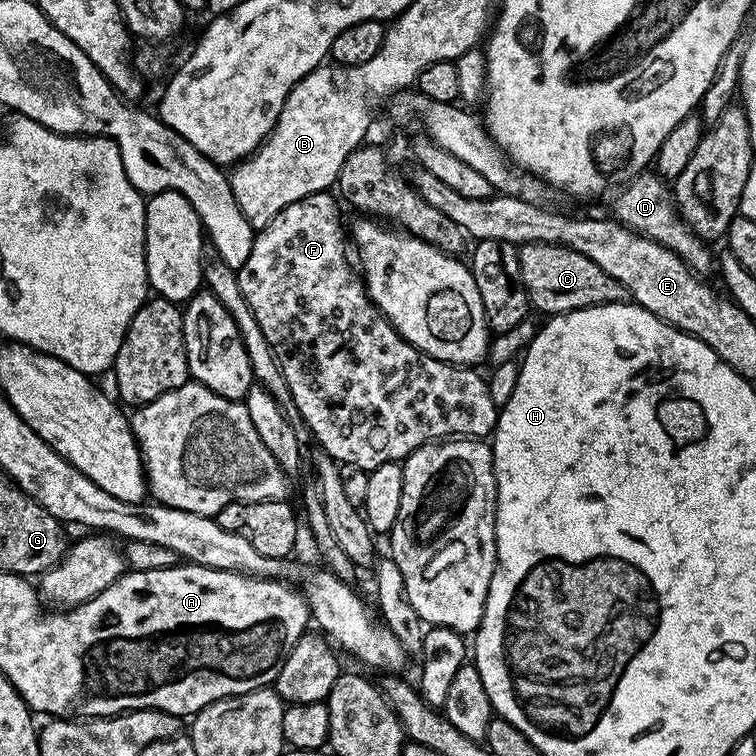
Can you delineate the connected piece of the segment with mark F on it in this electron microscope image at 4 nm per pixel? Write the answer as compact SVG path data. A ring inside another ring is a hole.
M331 191L326 192L315 192L314 194L310 194L306 198L302 198L298 202L290 202L290 206L286 206L283 208L281 212L277 216L275 216L271 222L262 229L259 229L255 233L254 239L252 241L252 249L250 250L250 254L246 258L246 262L239 268L237 271L236 277L238 278L238 286L242 290L242 294L246 298L246 302L250 306L250 310L254 314L254 318L258 322L258 326L262 326L262 334L266 334L266 342L270 342L270 346L272 347L272 352L276 356L276 361L280 364L280 369L282 370L282 374L286 378L286 386L290 386L290 394L294 398L294 406L298 410L298 414L300 415L301 420L303 420L304 425L308 428L311 439L313 441L317 440L320 445L318 445L319 451L325 452L328 456L336 456L338 450L336 450L336 436L338 439L344 443L344 448L348 452L339 453L338 460L340 464L349 464L350 466L358 466L359 468L366 469L374 469L378 466L382 466L386 462L390 462L391 460L397 462L403 462L403 460L409 456L414 450L418 450L423 444L431 444L433 442L439 442L442 440L447 440L449 438L456 437L464 437L464 438L488 438L493 435L495 426L496 426L496 417L498 415L498 405L492 401L490 398L490 390L488 389L487 379L482 375L479 376L479 371L473 370L468 366L457 366L454 364L447 364L445 360L435 360L434 357L428 356L424 352L420 352L417 350L410 342L406 342L402 337L400 337L400 333L396 331L395 328L389 324L388 320L382 313L380 309L376 307L375 304L372 303L371 298L368 296L367 287L362 279L361 273L357 271L354 267L353 261L352 264L348 261L348 252L344 249L344 240L346 244L346 224L344 228L344 224L340 221L340 208L336 205L337 197L333 195ZM336 328L376 328L373 332L356 332L353 336L348 336L344 340L344 345L341 348L336 348Z

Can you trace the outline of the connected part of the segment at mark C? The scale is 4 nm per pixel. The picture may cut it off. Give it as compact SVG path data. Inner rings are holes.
M525 244L520 248L520 273L524 289L528 292L528 303L544 314L573 312L599 304L618 304L629 299L628 291L602 266L590 262L586 254L570 250L557 244Z

